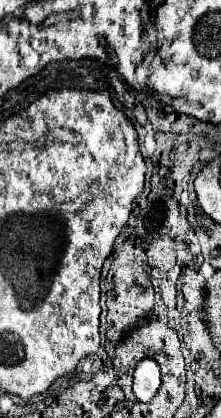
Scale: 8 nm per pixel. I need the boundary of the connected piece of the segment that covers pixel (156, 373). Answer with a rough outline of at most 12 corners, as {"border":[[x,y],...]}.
{"border":[[140,360],[134,370],[134,394],[150,402],[162,384],[156,360]]}

